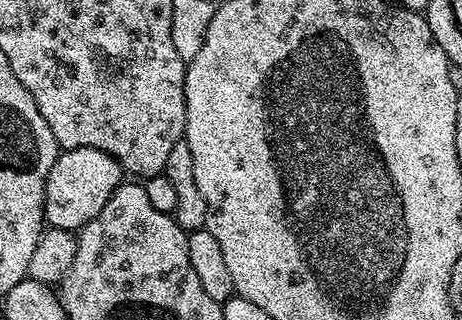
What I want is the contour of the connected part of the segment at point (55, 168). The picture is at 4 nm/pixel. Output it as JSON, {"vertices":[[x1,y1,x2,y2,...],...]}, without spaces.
{"vertices":[[76,148,62,150,52,164,46,181,45,221,50,226,65,230,79,231,108,204,112,192,122,185,124,171,120,163,112,156,96,148]]}

